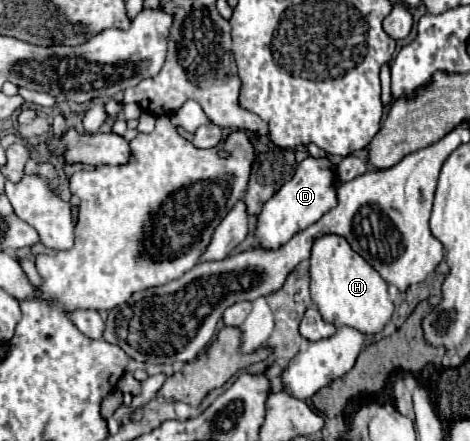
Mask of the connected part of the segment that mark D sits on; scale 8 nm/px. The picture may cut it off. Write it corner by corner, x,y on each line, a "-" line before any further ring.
326,155
320,159
306,157
296,167
294,177
288,183
284,183
278,189
278,193
274,193
274,197
270,197
270,201
266,201
264,209
260,211
258,221
256,221
256,229
254,229
256,245
262,249
282,247
292,235
306,229
314,221
318,221
336,203
338,201
336,201
336,183
334,183
332,163
328,161

